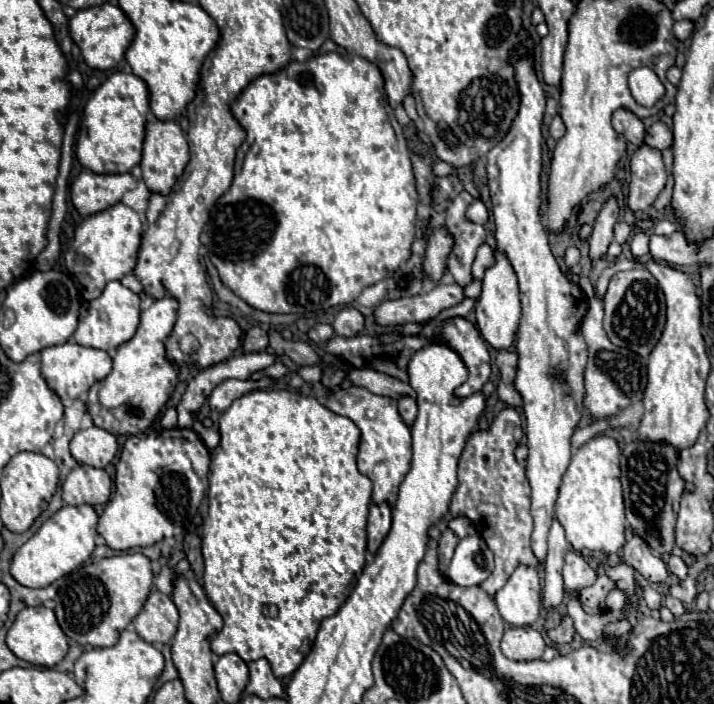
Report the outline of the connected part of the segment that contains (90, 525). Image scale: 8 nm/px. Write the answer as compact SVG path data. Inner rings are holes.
M64 505L16 551L10 565L12 577L24 587L48 587L56 579L68 575L72 569L90 559L98 537L96 523L98 515L92 505Z

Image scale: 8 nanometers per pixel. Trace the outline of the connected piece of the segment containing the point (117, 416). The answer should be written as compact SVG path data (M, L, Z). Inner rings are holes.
M162 297L154 301L146 311L142 311L140 327L136 335L118 347L118 353L114 357L114 369L112 373L98 383L96 391L96 403L94 407L88 407L94 425L102 427L114 435L136 435L152 425L160 409L168 403L172 393L178 385L178 365L166 359L166 339L174 329L176 323L176 309L178 301L174 297ZM100 395L110 397L112 407L104 407L100 401Z

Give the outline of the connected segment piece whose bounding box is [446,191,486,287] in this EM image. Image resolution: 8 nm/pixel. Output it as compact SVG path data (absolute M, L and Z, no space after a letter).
M462 191L446 209L446 227L456 239L454 249L448 257L448 271L454 275L456 283L462 287L472 283L470 267L472 267L476 249L486 241L486 229L466 219L466 209L472 201L474 197L468 191Z

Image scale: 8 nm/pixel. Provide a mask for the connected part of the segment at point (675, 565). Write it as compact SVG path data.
M676 555L670 557L670 561L668 561L668 569L670 569L678 579L684 579L684 577L686 577L686 571L688 571L684 559L682 559L682 557L676 557Z

